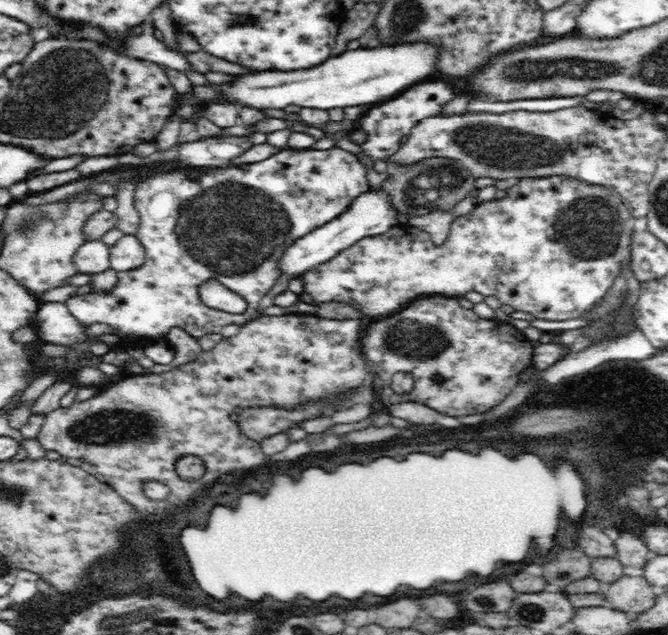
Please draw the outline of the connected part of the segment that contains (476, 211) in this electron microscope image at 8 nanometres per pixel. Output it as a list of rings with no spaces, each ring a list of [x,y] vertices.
[[[566,175],[550,176],[544,178],[520,178],[518,183],[504,190],[505,196],[501,199],[493,199],[490,202],[484,202],[475,206],[469,213],[457,217],[452,221],[449,234],[441,245],[435,245],[430,239],[430,234],[423,230],[412,227],[408,223],[402,223],[392,226],[384,234],[374,234],[374,236],[364,236],[356,240],[352,246],[339,251],[334,258],[328,259],[322,264],[309,269],[300,275],[303,284],[303,292],[311,294],[314,302],[354,302],[358,309],[365,314],[367,318],[380,318],[384,315],[390,315],[400,311],[412,301],[442,295],[444,297],[459,298],[466,292],[479,292],[483,296],[495,296],[501,304],[506,304],[513,310],[528,312],[534,318],[540,320],[570,320],[570,318],[580,318],[582,310],[590,308],[596,300],[608,294],[612,288],[616,277],[622,272],[623,264],[626,264],[628,254],[630,254],[630,232],[634,229],[636,217],[622,218],[620,210],[626,210],[626,205],[621,196],[608,186],[598,186],[587,184],[577,178]]]

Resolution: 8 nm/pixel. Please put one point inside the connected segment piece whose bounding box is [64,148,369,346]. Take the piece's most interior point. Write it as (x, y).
(229, 224)

